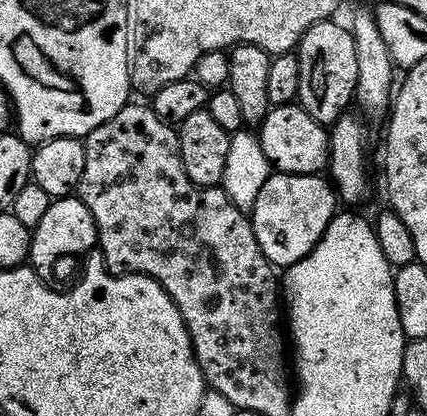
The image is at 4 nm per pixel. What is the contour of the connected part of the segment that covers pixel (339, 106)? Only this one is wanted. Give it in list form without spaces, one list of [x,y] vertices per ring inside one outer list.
[[[326,20],[307,28],[297,43],[299,60],[299,92],[296,101],[322,126],[329,128],[350,109],[359,76],[355,54],[355,40],[348,25],[340,26],[337,20]]]

